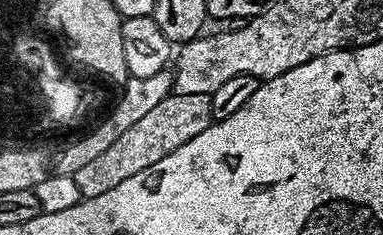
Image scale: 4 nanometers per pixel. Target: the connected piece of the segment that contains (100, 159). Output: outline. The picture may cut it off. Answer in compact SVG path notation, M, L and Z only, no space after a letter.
M173 92L168 98L161 100L161 104L154 106L142 120L137 120L137 124L129 128L129 132L117 136L116 142L107 151L101 152L101 156L95 157L89 164L84 164L74 175L77 180L77 188L81 188L84 198L102 196L104 192L109 192L109 188L117 188L117 184L129 180L129 176L137 176L137 172L145 172L145 168L157 164L157 160L165 160L169 152L177 152L177 148L181 148L181 144L189 144L193 136L201 136L201 132L205 132L205 128L209 128L212 121L209 94L185 96Z

